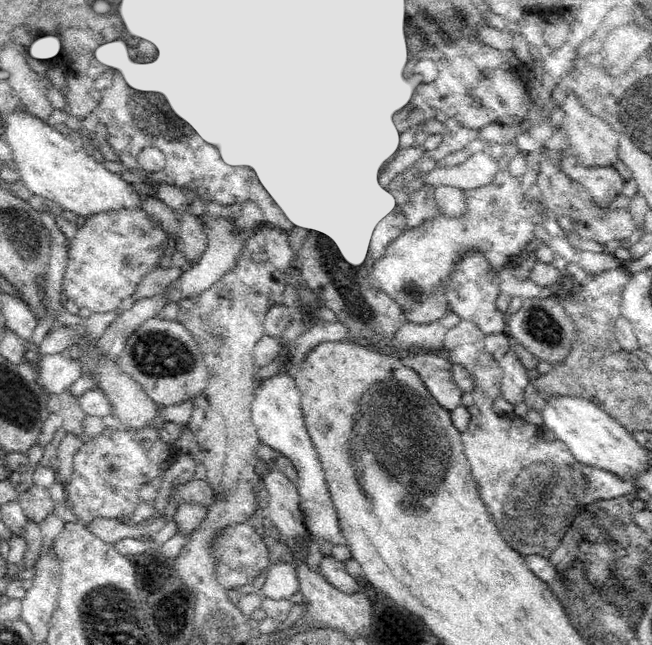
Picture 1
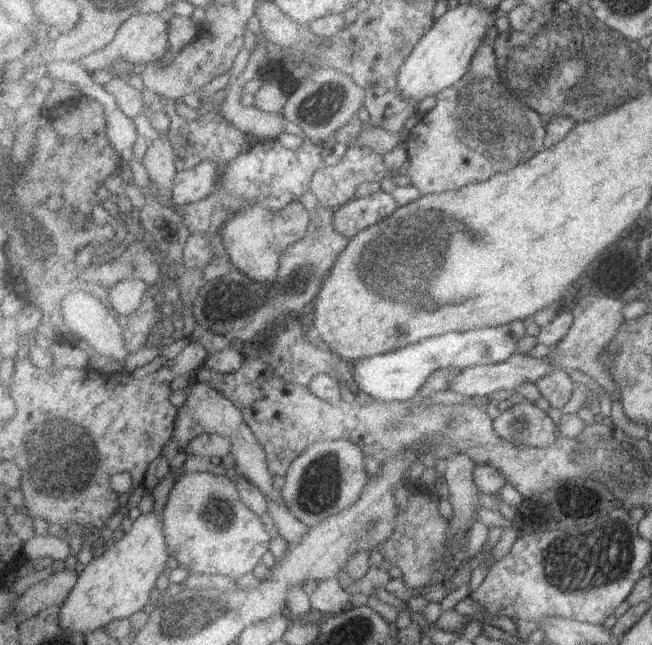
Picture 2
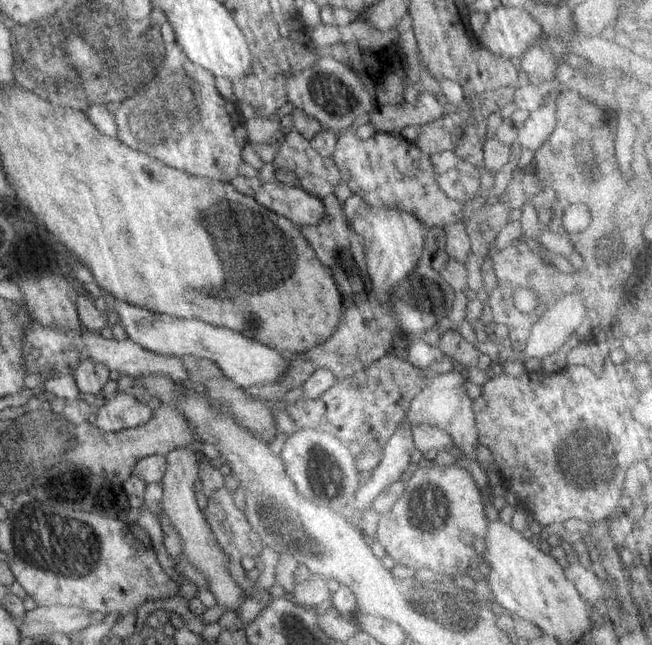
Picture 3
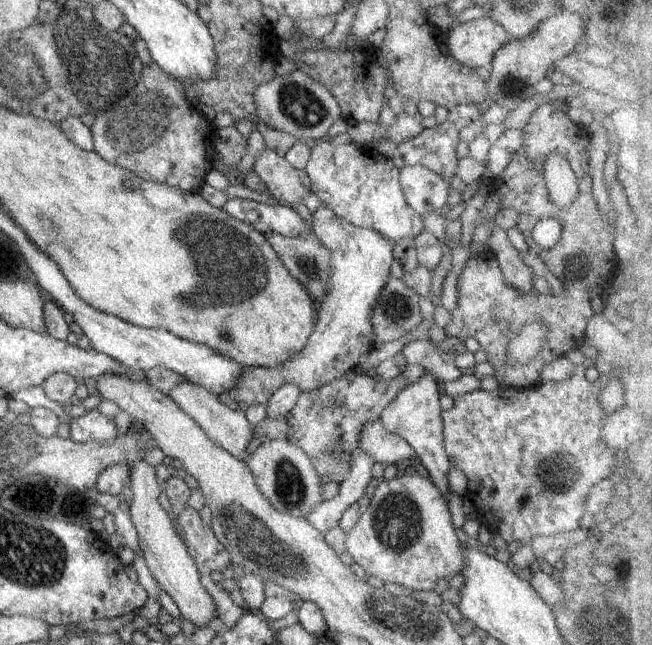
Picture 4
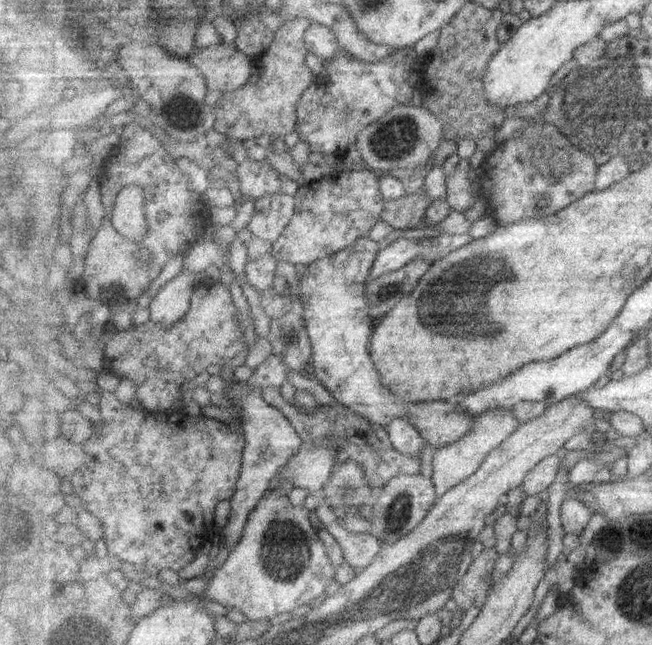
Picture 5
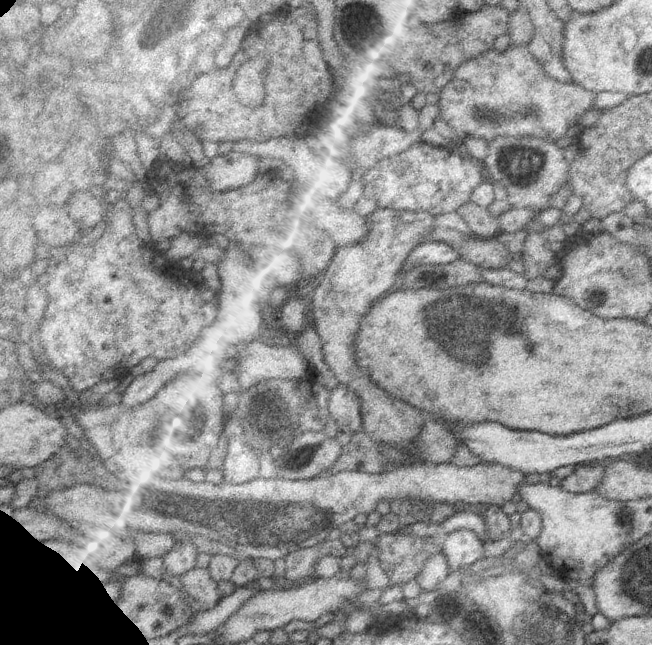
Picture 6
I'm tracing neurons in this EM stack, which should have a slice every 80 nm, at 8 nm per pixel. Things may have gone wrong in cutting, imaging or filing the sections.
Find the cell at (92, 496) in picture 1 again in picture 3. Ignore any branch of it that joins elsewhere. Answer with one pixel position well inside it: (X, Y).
(234, 538)

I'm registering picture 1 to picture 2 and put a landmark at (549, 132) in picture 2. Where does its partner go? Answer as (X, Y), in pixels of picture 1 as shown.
(534, 559)

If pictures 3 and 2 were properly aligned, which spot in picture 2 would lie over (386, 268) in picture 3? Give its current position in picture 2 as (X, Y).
(267, 276)

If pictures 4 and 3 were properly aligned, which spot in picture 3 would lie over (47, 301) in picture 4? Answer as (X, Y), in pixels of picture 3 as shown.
(76, 293)

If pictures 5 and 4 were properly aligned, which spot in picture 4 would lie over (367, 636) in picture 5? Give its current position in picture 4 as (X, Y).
(312, 606)

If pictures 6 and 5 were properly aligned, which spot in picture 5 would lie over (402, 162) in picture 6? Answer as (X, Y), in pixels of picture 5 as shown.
(305, 213)

